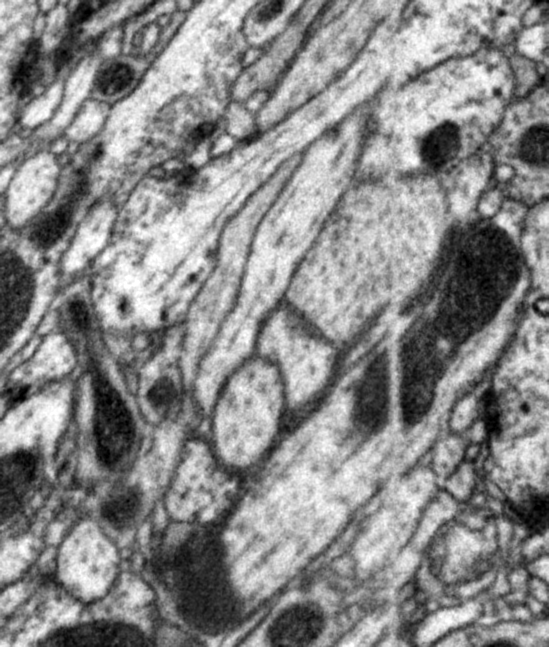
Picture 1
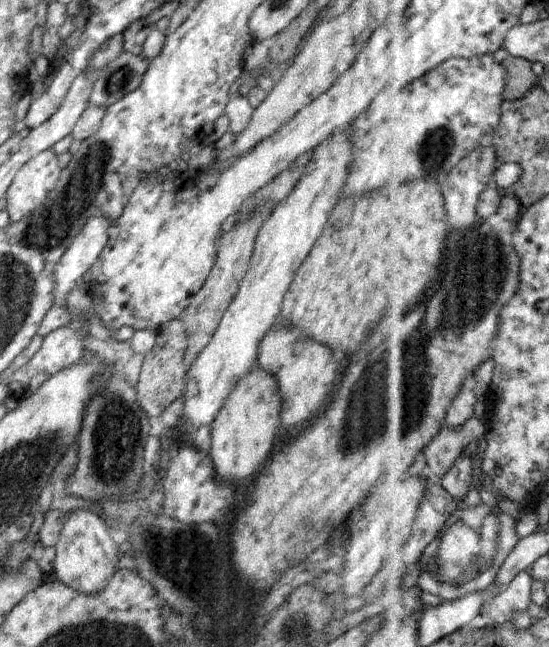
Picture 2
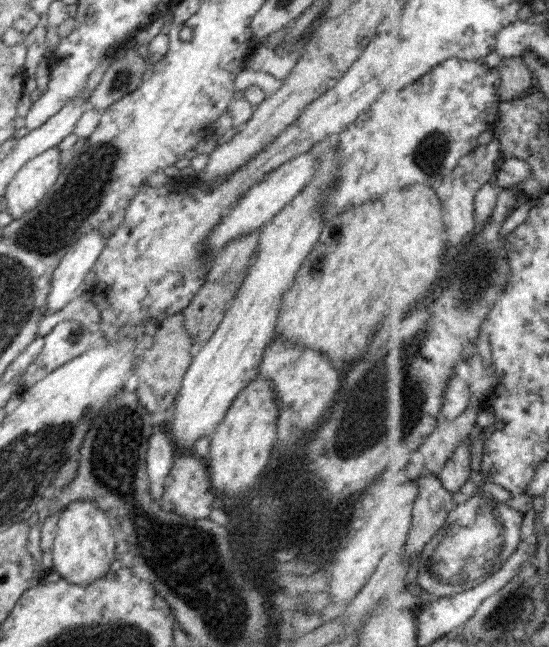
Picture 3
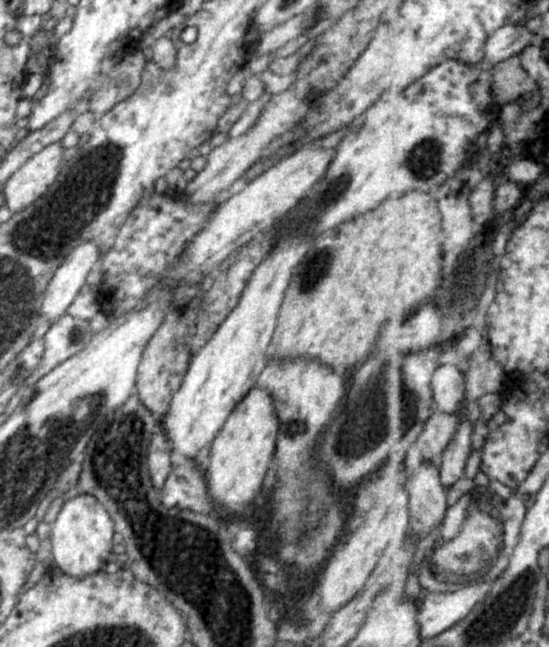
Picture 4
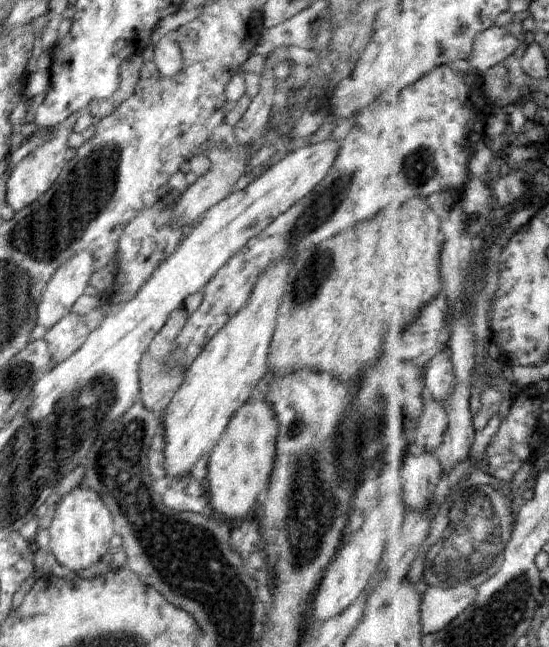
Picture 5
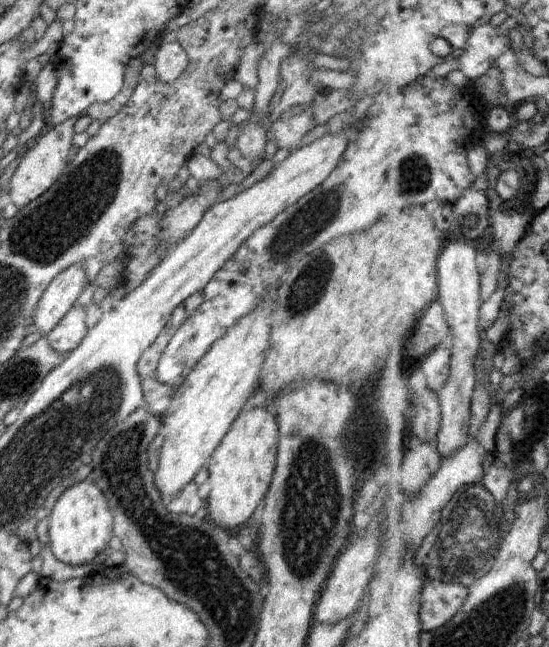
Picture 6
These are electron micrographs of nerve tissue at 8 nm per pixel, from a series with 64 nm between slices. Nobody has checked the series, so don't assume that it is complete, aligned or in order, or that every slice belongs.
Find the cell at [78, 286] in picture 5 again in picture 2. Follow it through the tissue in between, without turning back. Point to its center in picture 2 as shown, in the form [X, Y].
[89, 244]

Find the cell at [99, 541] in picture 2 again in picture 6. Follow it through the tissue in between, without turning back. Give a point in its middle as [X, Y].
[81, 525]

